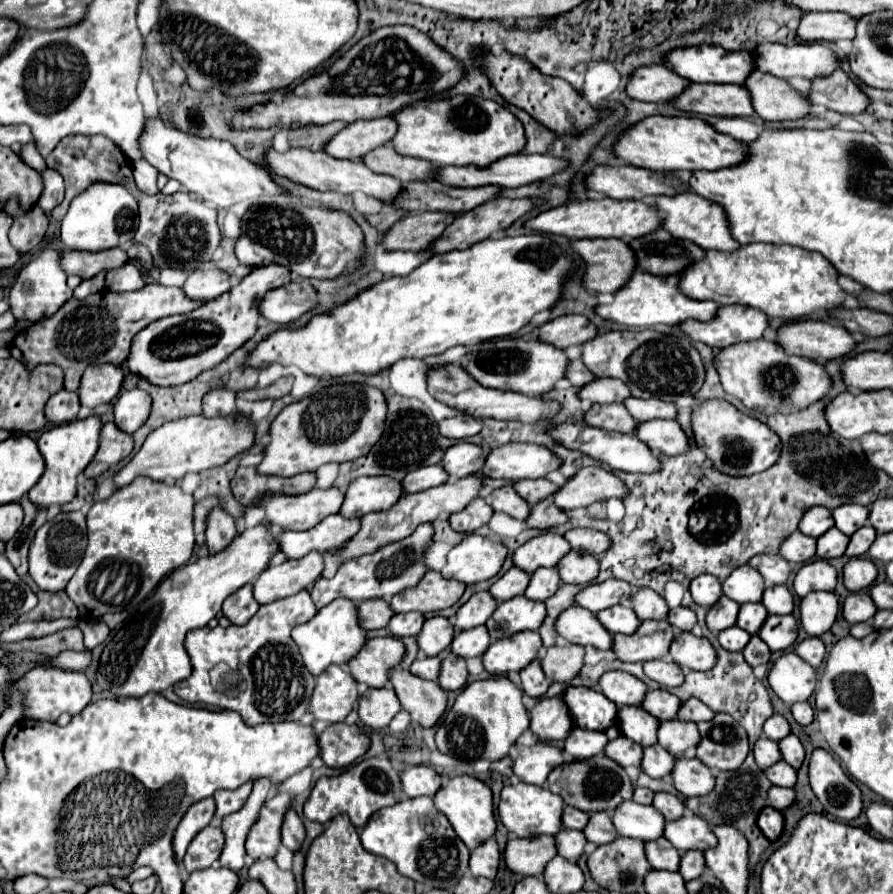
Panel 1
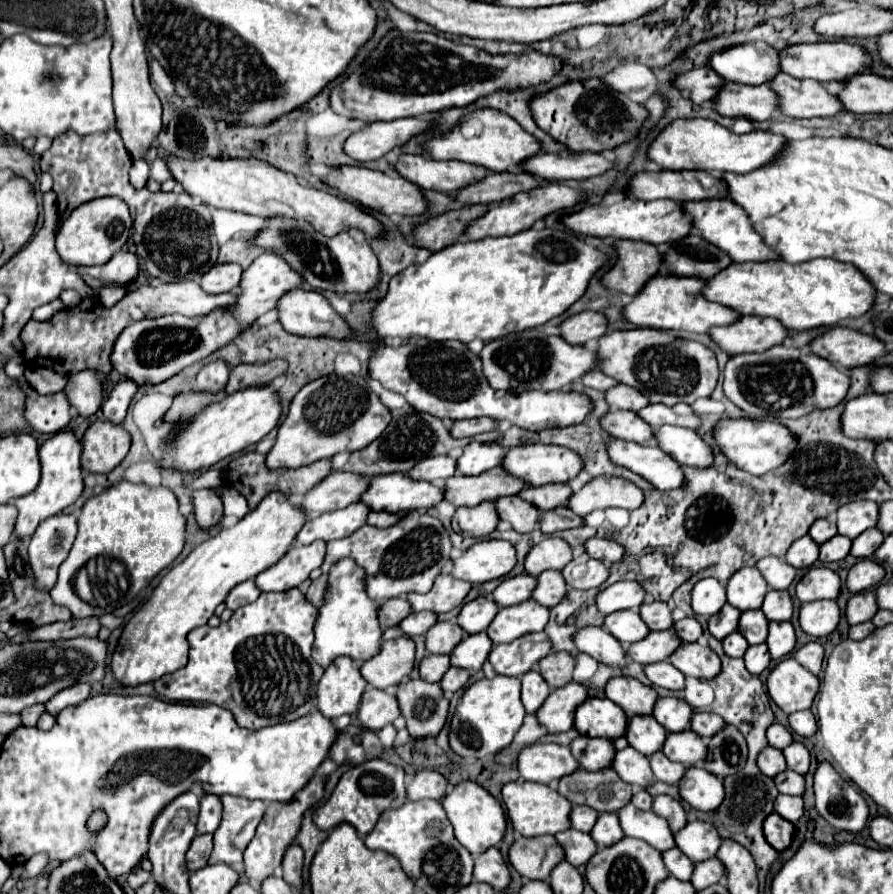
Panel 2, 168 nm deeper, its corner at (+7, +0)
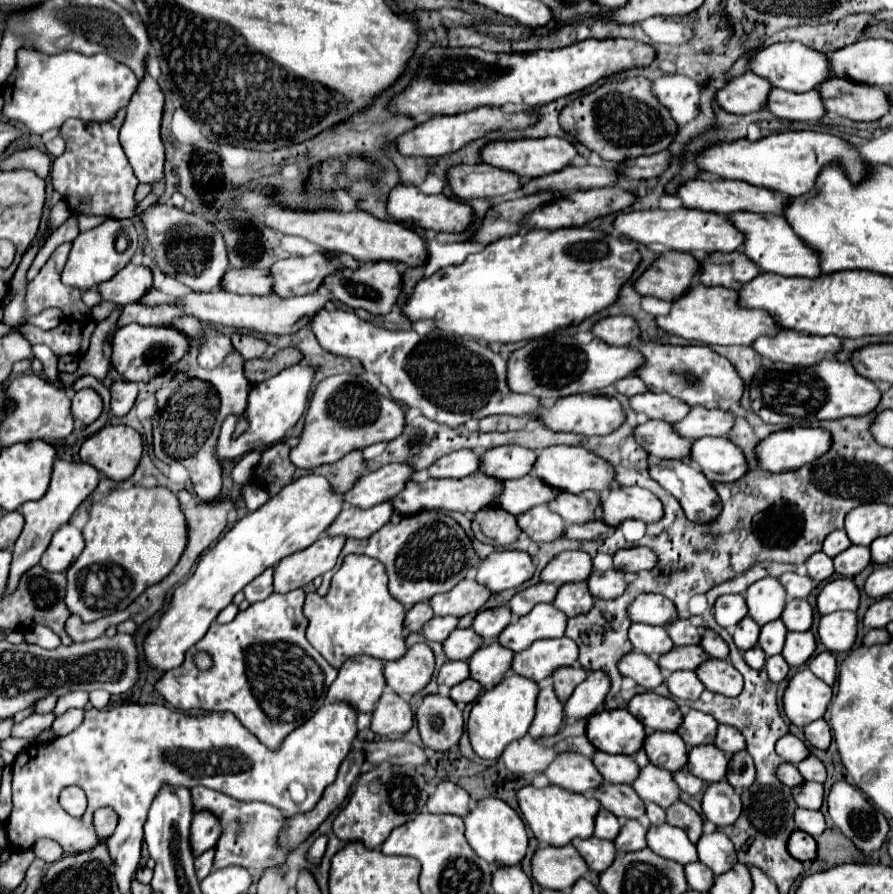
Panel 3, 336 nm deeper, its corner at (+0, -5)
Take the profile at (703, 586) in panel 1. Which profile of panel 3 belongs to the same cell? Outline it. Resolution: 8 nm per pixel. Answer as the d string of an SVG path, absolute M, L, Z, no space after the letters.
M724 594L714 602L714 618L722 628L732 628L748 614L742 594Z

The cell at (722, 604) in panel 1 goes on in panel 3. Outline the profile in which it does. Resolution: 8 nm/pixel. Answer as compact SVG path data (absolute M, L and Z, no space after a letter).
M746 616L736 624L736 628L732 632L732 638L734 638L734 644L740 650L748 650L748 648L756 646L758 634L760 634L760 626L756 622L752 622L750 616Z

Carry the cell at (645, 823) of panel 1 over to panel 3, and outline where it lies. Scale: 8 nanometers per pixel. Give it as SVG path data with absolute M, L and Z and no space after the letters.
M660 824L660 826L650 826L646 834L648 848L652 848L656 854L664 858L672 858L674 862L688 864L696 862L696 846L688 840L688 836L670 824Z

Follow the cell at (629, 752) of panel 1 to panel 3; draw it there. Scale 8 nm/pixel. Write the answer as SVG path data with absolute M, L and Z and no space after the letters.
M646 764L644 768L640 768L640 774L632 782L632 788L642 798L644 804L656 802L664 810L678 802L680 794L680 788L676 786L676 782L672 782L672 774L654 764Z

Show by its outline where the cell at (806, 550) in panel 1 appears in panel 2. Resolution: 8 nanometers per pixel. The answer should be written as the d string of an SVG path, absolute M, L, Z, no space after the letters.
M805 535L805 537L797 539L797 541L789 547L785 559L787 559L787 563L793 565L795 569L809 569L809 567L813 567L813 565L817 563L817 559L819 559L819 545L817 545L809 535Z

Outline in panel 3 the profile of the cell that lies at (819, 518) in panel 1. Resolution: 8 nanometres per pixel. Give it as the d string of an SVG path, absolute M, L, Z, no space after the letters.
M834 530L834 532L830 532L830 534L826 536L822 550L824 550L828 556L834 558L834 556L840 554L842 550L846 550L850 544L852 544L852 542L848 540L848 536L846 536L844 530Z

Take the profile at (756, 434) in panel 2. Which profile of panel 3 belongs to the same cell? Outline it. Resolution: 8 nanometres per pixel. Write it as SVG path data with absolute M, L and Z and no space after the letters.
M824 428L778 430L756 444L756 458L762 470L788 472L820 458L830 442Z

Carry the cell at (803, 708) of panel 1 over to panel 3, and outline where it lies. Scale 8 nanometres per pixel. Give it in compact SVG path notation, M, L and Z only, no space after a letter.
M822 718L810 722L808 726L804 726L804 736L806 736L806 740L808 740L812 746L816 746L816 748L820 748L820 750L826 750L826 748L830 746L830 740L832 740L830 726L828 726L826 720L822 720Z

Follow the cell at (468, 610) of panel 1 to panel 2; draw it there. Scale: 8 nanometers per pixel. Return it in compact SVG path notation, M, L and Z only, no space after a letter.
M477 597L477 599L463 605L463 609L461 609L459 617L457 617L457 623L469 635L481 633L491 625L497 611L499 611L499 605L493 599Z

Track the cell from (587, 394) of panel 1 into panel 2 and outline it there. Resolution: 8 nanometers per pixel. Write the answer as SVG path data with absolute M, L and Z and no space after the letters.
M617 385L605 393L607 403L611 409L629 409L629 411L641 411L645 405L649 405L649 399L643 397L641 391L627 387L627 385Z

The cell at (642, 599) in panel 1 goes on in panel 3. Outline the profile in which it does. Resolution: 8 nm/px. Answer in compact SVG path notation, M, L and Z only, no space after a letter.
M676 618L666 626L668 636L672 638L672 642L676 646L684 646L684 644L698 644L700 642L700 628L692 626L690 620L686 618Z

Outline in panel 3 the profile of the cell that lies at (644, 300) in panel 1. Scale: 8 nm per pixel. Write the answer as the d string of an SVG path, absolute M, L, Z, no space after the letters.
M704 284L690 286L680 298L672 302L672 310L666 316L658 316L656 324L668 334L696 340L700 344L740 344L750 346L760 336L772 336L776 334L776 324L764 310L750 310L750 308L738 308L736 306L736 290L728 290L724 286L706 288Z

